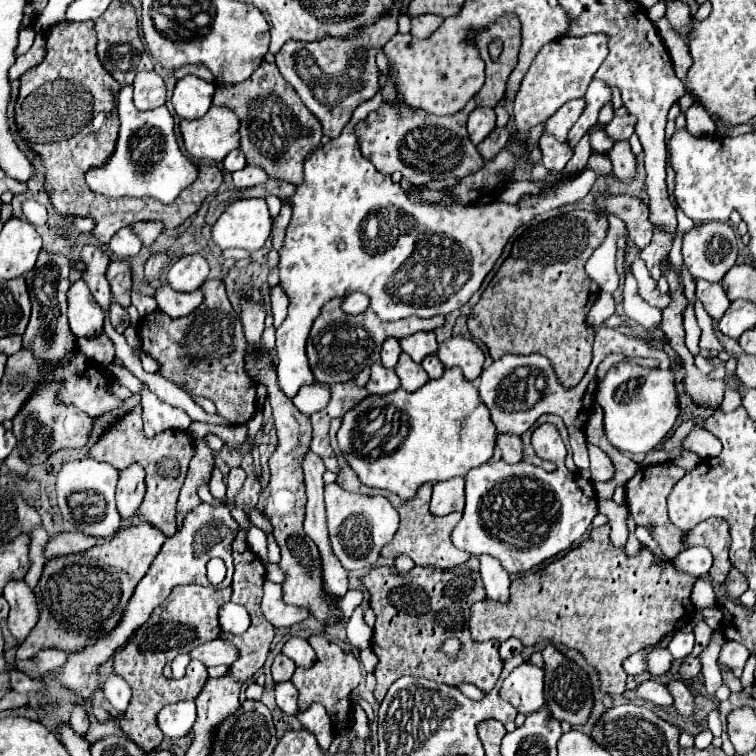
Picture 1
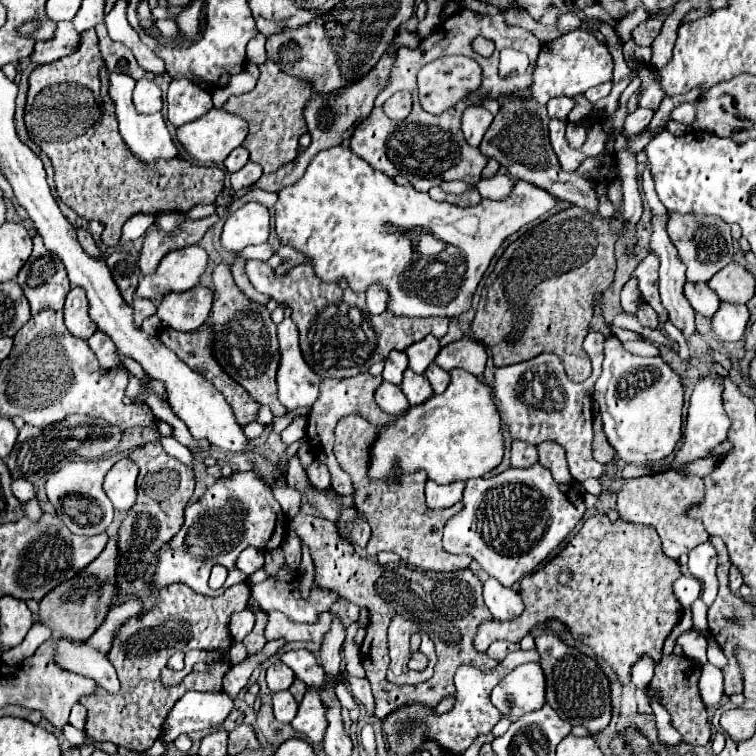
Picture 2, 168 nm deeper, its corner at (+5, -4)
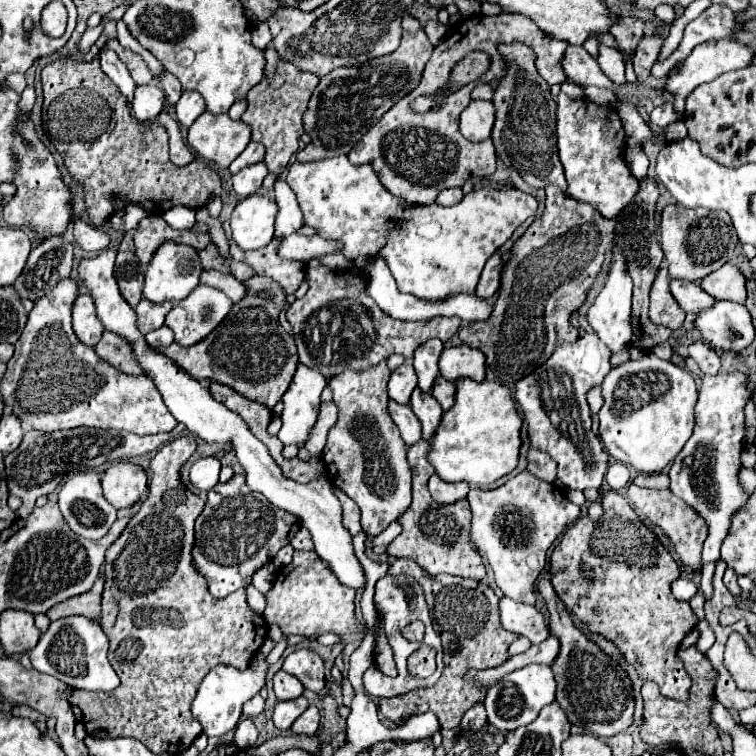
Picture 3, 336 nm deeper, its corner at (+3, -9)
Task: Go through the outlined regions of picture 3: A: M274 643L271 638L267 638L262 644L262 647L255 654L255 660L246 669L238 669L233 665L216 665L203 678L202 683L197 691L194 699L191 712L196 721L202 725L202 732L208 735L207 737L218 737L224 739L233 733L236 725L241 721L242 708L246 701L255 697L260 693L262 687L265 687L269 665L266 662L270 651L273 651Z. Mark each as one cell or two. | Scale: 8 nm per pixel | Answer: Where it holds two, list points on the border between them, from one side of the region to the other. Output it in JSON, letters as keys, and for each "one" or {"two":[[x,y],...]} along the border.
{"A":"one"}

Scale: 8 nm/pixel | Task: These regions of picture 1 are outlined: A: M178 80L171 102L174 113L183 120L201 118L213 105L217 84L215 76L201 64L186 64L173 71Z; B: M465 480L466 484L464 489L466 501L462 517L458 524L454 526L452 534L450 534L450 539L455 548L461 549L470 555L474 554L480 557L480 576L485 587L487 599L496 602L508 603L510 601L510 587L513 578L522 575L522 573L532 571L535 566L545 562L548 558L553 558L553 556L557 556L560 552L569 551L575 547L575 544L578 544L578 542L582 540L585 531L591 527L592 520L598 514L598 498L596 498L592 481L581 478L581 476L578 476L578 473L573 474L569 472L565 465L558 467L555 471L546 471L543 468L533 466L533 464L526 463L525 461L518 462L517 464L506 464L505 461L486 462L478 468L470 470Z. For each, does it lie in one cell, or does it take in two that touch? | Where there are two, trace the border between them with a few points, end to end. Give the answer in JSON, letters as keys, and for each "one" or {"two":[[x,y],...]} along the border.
{"A":{"two":[[178,81],[186,74],[190,74],[213,83]]},"B":{"two":[[480,557],[484,554],[491,555],[513,577]]}}

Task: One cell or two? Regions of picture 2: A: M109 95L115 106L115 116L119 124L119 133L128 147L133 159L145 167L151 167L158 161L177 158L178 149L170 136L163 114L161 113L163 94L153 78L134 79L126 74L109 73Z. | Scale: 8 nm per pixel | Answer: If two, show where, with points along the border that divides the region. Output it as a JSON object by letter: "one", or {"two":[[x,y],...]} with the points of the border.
{"A":{"two":[[135,81],[131,93],[131,99],[135,108],[142,113],[160,111]]}}

